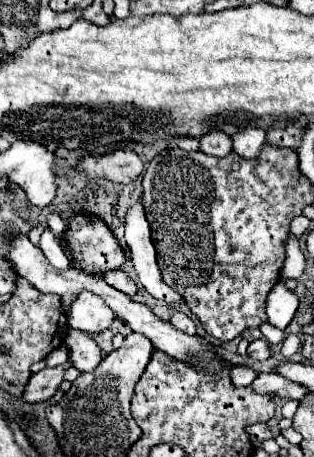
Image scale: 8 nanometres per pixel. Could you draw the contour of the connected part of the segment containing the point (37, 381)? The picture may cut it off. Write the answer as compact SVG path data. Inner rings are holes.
M65 365L61 367L47 367L35 375L31 375L27 387L25 387L25 393L23 393L23 399L27 403L41 403L41 401L49 401L55 391L59 389L61 381L63 381L63 371L65 371Z

